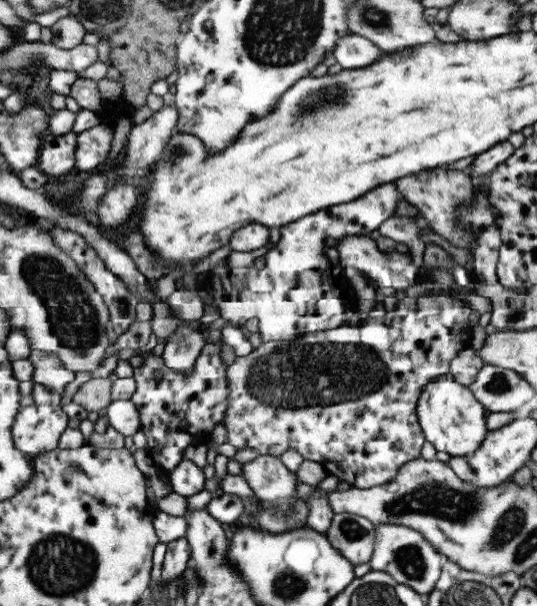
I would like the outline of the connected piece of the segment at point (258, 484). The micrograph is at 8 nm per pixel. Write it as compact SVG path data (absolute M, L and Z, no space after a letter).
M257 456L254 460L243 465L245 483L252 489L253 495L263 503L276 502L278 499L284 500L288 497L295 497L297 485L296 474L289 472L280 462L280 457Z

